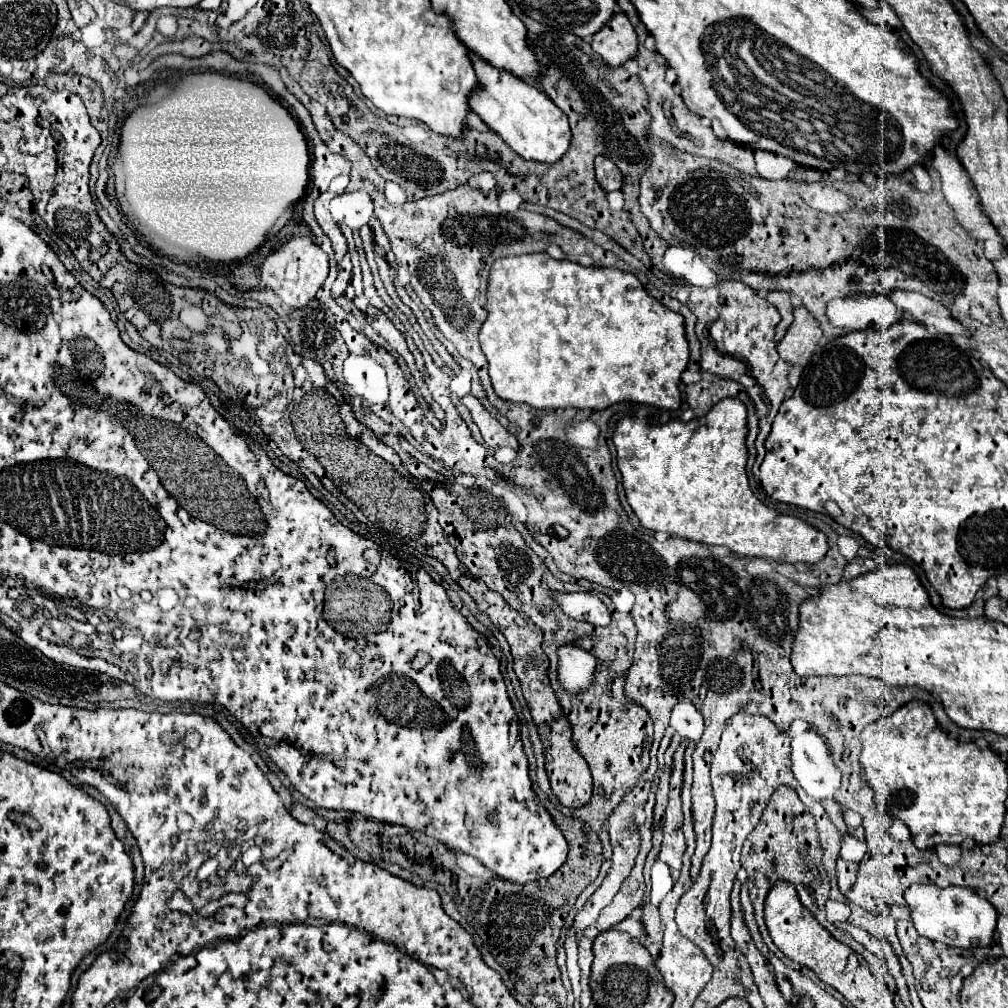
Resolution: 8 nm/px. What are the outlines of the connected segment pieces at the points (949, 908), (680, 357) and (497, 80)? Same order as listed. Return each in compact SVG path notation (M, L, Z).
M911 885L905 889L903 897L909 905L911 921L919 935L959 949L987 947L993 943L997 911L991 907L991 903L987 903L987 899L975 895L973 889L957 885L949 885L945 889L937 885Z
M529 253L529 255L517 255L517 257L503 257L495 259L489 273L489 289L487 289L487 319L479 331L479 343L487 357L489 365L489 377L493 383L495 393L511 403L527 403L533 409L559 409L559 407L575 407L575 409L591 409L599 411L613 403L619 403L623 399L655 405L659 409L675 411L681 405L681 373L685 371L689 363L689 343L685 339L683 329L683 315L667 309L661 301L651 297L641 281L633 273L619 271L615 267L583 267L579 263L573 263L569 259L557 261L549 257L547 253Z
M471 53L471 61L481 85L469 99L471 109L523 159L557 163L571 145L571 127L567 115L531 83L515 79L515 75L507 75L507 71L499 71L497 67L483 63L483 59L479 59L475 53Z

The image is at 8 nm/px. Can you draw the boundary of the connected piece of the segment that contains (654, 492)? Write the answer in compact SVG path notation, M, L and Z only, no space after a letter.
M721 399L707 415L691 421L671 419L663 425L651 425L647 419L623 417L615 425L613 445L617 449L617 467L623 477L627 501L641 525L651 531L665 531L681 539L707 545L723 545L741 557L763 557L781 563L815 563L825 557L829 545L825 533L799 517L783 515L765 507L749 489L747 479L747 411L739 399Z

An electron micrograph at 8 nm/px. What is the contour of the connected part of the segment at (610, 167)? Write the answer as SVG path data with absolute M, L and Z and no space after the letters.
M599 155L595 159L595 179L607 193L615 191L615 189L621 189L621 171L619 171L619 167L603 155Z

